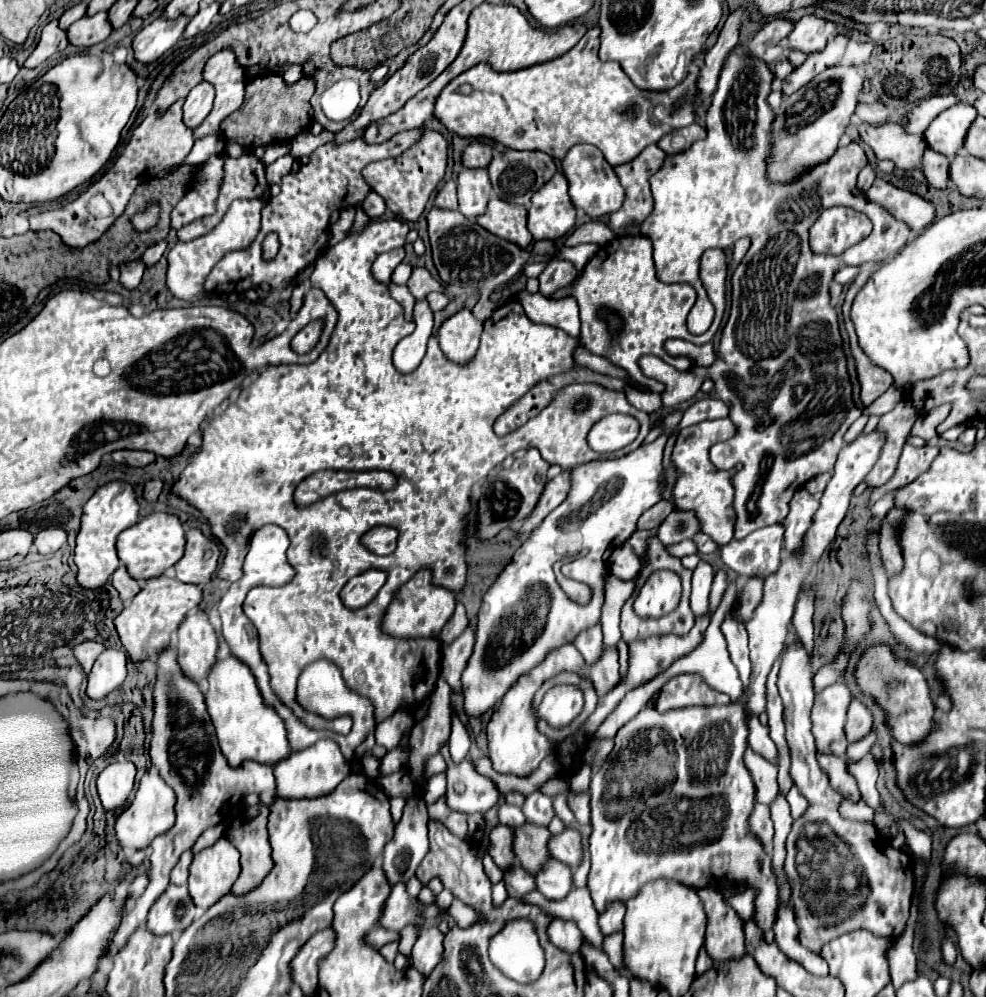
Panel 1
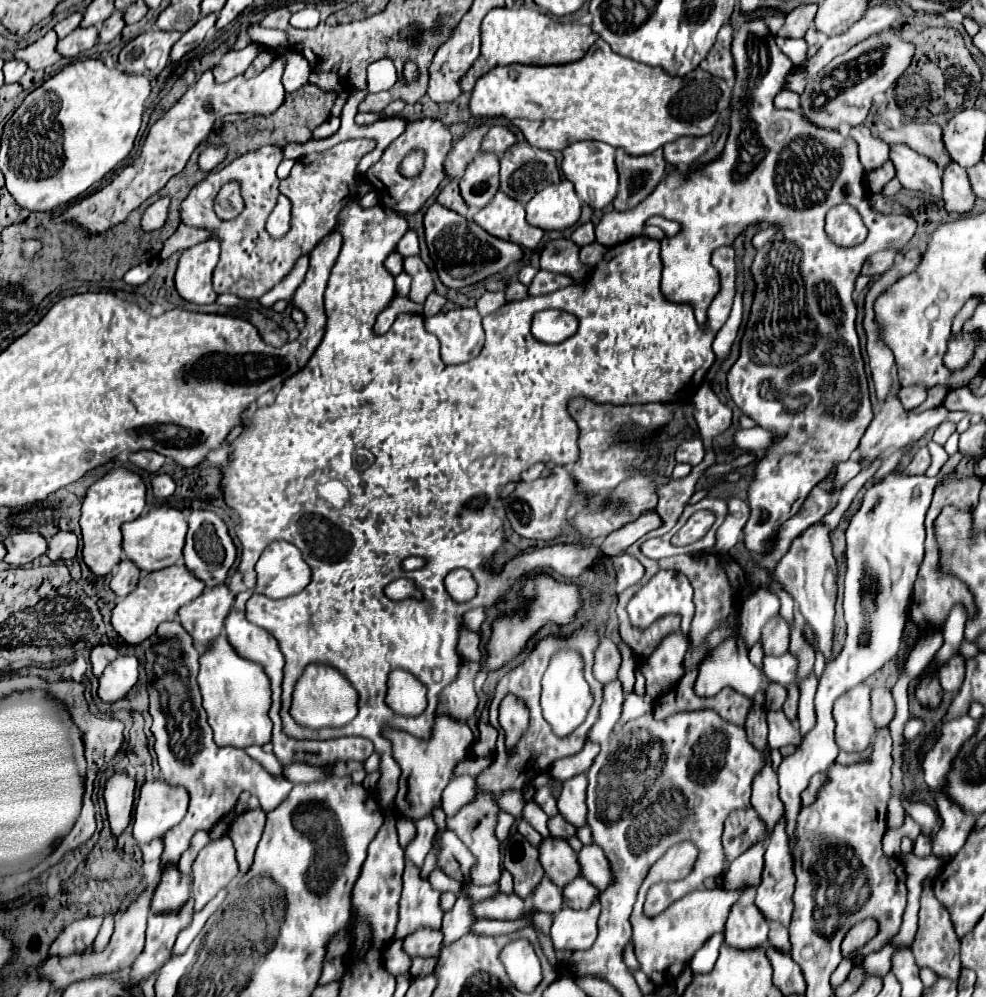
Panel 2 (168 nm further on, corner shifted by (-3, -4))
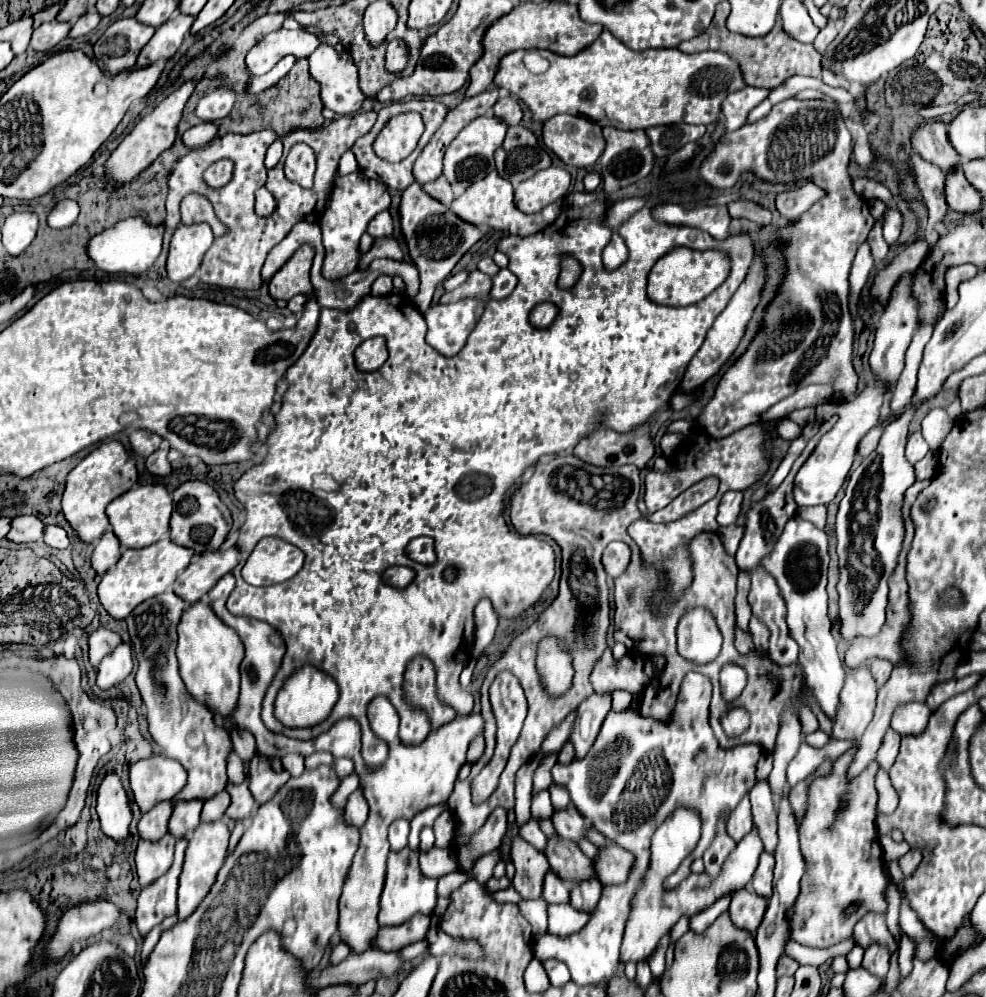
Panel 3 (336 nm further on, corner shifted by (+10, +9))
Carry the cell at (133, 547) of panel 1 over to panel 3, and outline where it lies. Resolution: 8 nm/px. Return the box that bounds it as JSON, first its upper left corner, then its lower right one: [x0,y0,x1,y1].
[107,484,173,548]

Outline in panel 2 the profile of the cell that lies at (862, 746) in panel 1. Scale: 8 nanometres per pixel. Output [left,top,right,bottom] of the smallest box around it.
[904,719,924,741]

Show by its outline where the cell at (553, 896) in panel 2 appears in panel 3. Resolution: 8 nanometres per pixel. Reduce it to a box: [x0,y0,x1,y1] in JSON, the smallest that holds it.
[543,872,569,904]

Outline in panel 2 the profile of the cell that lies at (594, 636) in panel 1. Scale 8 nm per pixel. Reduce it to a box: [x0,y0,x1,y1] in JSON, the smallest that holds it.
[594,635,622,685]

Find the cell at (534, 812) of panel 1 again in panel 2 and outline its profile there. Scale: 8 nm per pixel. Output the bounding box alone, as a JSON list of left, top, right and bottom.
[548,815,576,839]

